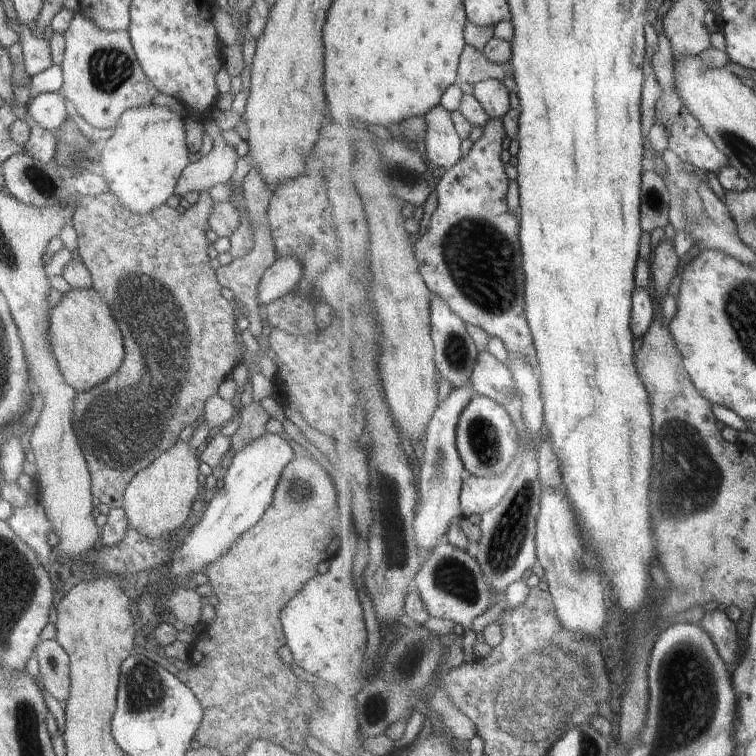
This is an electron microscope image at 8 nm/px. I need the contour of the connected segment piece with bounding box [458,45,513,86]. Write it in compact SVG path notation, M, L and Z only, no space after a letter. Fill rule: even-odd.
M473 45L466 48L461 61L461 74L458 84L467 82L478 85L480 82L497 79L507 82L507 79L513 75L513 66L508 63L494 63L486 57L484 51L480 51Z

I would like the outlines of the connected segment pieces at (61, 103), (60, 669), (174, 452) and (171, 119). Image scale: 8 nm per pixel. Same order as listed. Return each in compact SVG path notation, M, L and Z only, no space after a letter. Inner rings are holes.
M60 92L40 93L26 107L31 123L45 130L58 130L68 118L65 99Z
M53 640L41 641L35 649L35 658L40 665L38 679L44 684L47 693L60 704L65 705L71 686L69 680L69 657Z
M177 438L170 449L158 455L128 484L122 508L126 512L129 526L140 531L146 539L165 537L174 529L184 526L200 486L200 461L196 452L197 450L192 450L189 441L182 442Z
M150 104L126 110L116 124L116 132L104 144L100 154L102 177L109 193L128 211L145 216L175 195L178 180L190 163L188 153L185 125L169 108Z

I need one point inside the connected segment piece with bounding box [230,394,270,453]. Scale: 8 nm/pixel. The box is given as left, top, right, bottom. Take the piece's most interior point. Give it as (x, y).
(254, 418)

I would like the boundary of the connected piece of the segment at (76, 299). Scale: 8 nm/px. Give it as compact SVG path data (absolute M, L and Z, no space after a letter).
M93 288L70 289L63 300L51 308L49 344L59 370L76 393L86 393L108 381L124 361L122 334L108 306Z

